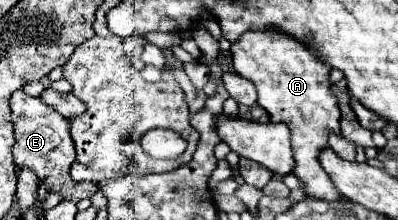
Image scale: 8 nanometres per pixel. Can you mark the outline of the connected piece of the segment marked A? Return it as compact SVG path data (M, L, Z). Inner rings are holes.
M245 32L239 42L231 46L233 68L247 80L251 80L259 94L259 106L263 106L271 122L285 122L291 128L291 142L295 148L295 170L303 184L303 190L309 198L335 202L341 200L339 192L335 192L335 184L327 172L323 172L319 164L319 152L329 148L329 134L339 134L341 112L337 98L331 92L329 82L329 66L323 64L313 52L303 48L295 38L283 36L281 32Z

